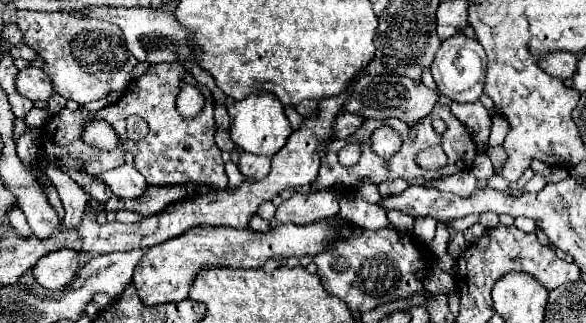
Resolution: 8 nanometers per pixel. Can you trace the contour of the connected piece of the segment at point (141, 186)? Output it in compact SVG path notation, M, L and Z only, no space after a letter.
M125 162L123 166L105 172L103 176L99 176L105 184L109 184L109 188L115 192L115 196L119 198L141 198L147 192L147 184L145 178L135 170L133 162Z

